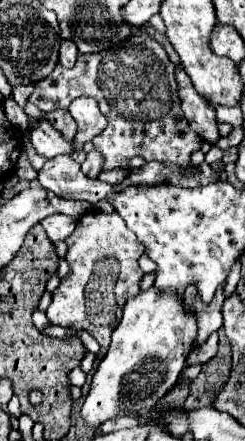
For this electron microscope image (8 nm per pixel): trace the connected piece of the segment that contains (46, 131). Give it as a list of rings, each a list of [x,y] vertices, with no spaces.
[[[46,120],[38,122],[38,128],[32,132],[24,132],[24,136],[32,142],[36,152],[44,158],[54,158],[58,154],[70,154],[72,144],[62,138],[62,134]]]

